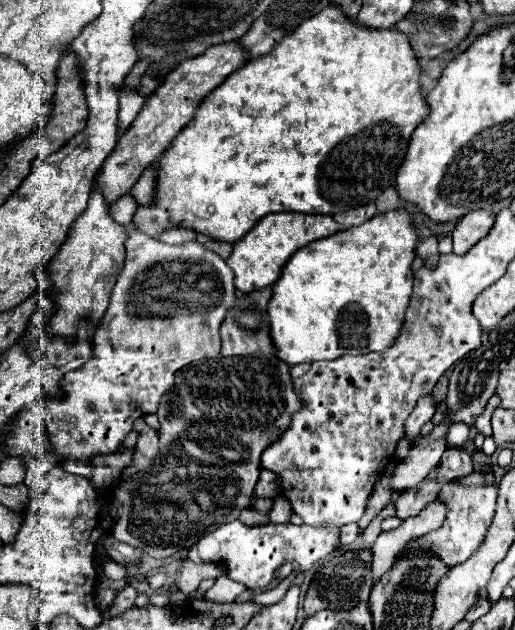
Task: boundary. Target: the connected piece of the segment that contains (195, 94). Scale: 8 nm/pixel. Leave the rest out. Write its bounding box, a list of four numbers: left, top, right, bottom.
[93,42,245,204]

